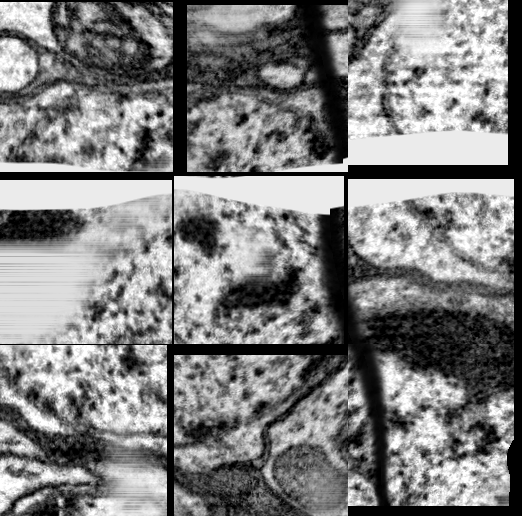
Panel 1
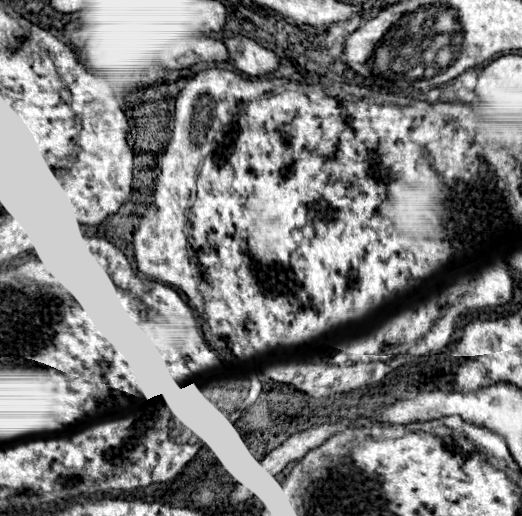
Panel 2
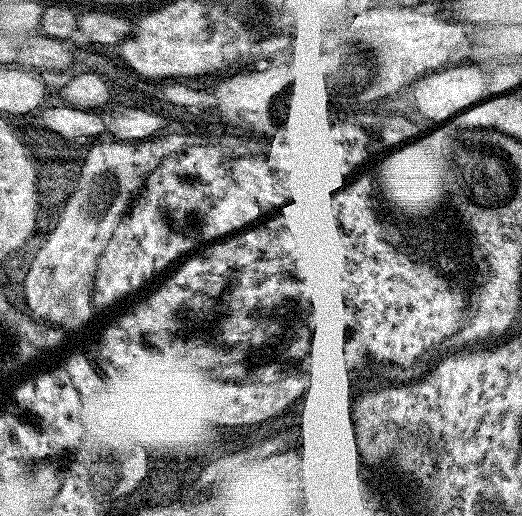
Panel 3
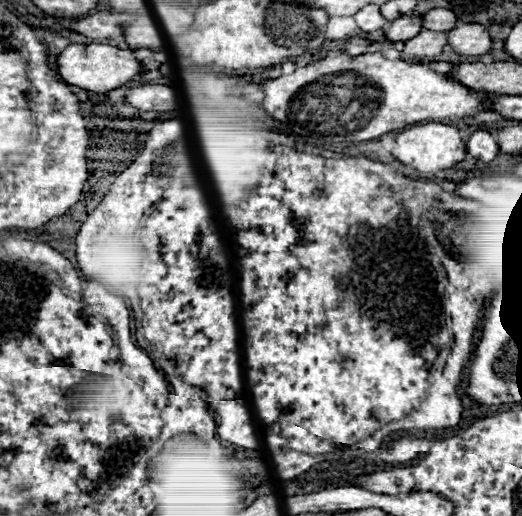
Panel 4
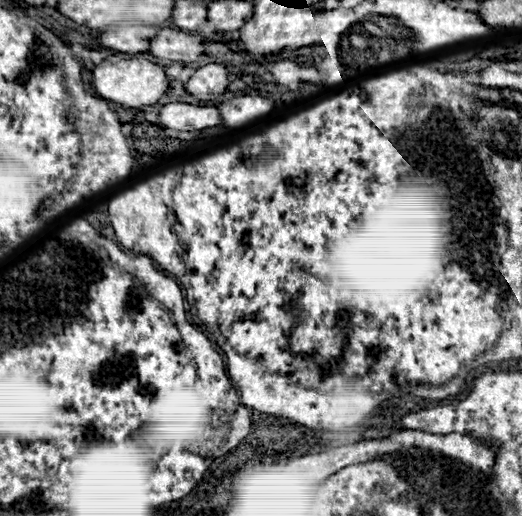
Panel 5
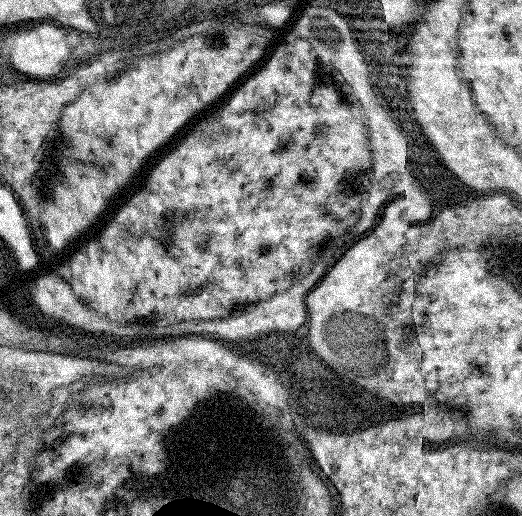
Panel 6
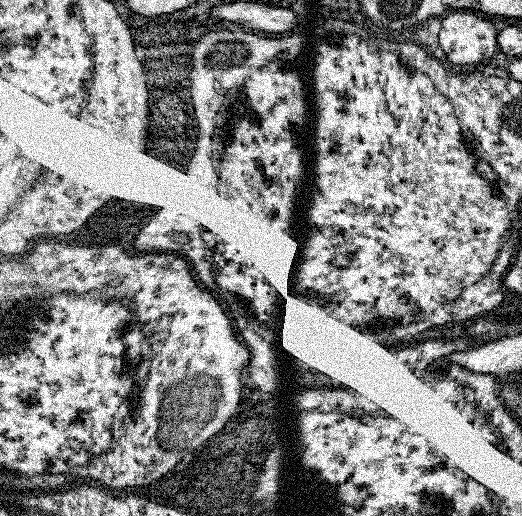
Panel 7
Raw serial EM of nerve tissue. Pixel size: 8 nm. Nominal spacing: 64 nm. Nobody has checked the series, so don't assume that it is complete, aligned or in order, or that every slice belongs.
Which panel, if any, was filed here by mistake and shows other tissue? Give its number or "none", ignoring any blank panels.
none

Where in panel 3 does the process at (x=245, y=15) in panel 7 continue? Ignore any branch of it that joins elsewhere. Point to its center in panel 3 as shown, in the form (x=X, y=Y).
(x=67, y=122)

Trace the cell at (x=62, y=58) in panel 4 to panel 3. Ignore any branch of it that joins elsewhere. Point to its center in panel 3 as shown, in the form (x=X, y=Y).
(x=11, y=92)

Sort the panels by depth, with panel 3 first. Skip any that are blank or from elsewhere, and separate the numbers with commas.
3, 5, 4, 2, 1, 6, 7

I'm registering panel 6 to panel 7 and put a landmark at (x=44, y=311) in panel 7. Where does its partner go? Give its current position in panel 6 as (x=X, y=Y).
(x=507, y=259)

